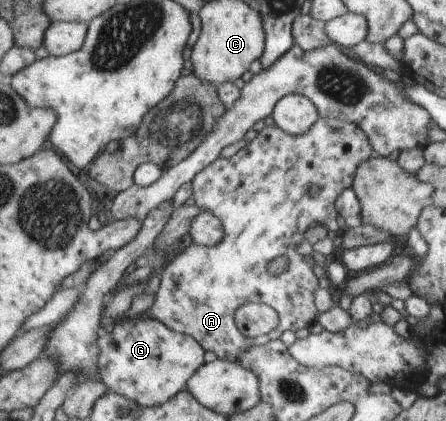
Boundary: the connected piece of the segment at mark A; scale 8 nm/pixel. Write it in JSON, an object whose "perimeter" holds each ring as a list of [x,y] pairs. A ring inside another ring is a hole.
{"perimeter":[[[319,117],[310,126],[310,129],[307,129],[300,135],[289,134],[283,129],[280,129],[275,123],[265,126],[248,145],[240,149],[235,155],[230,158],[218,158],[216,161],[213,161],[191,181],[193,185],[192,196],[194,197],[196,206],[199,206],[206,212],[213,213],[222,221],[224,229],[223,238],[213,246],[203,246],[193,243],[189,247],[186,247],[182,253],[178,253],[172,261],[167,260],[164,263],[162,274],[160,275],[160,289],[156,293],[155,302],[140,316],[152,316],[160,320],[163,324],[166,324],[172,330],[195,337],[196,341],[200,342],[201,346],[204,346],[204,349],[212,351],[218,358],[226,358],[232,361],[238,360],[239,355],[243,354],[243,351],[248,349],[251,345],[264,345],[269,341],[280,340],[281,337],[284,337],[284,333],[292,333],[292,331],[296,333],[308,333],[308,329],[312,329],[312,325],[316,325],[321,314],[320,309],[314,305],[314,291],[319,290],[320,285],[324,285],[324,281],[320,281],[320,277],[317,277],[316,265],[312,265],[312,261],[308,261],[308,257],[304,256],[304,253],[300,253],[300,245],[304,245],[304,241],[308,241],[308,239],[306,239],[306,231],[308,231],[308,229],[324,226],[328,230],[338,231],[336,222],[336,217],[338,217],[339,213],[336,205],[337,198],[340,197],[345,189],[353,186],[355,173],[358,171],[358,167],[372,155],[374,155],[374,147],[371,145],[370,137],[368,137],[368,133],[358,124],[341,118]],[[313,185],[319,185],[321,187],[321,192],[317,196],[312,196],[309,191]],[[278,255],[288,255],[290,265],[288,265],[286,273],[282,273],[280,277],[272,277],[272,275],[268,275],[266,265],[268,265],[274,257],[278,257]],[[247,302],[263,303],[275,309],[280,319],[276,329],[272,330],[270,333],[258,336],[257,338],[248,338],[244,335],[244,333],[238,329],[237,314],[238,309]]]}

